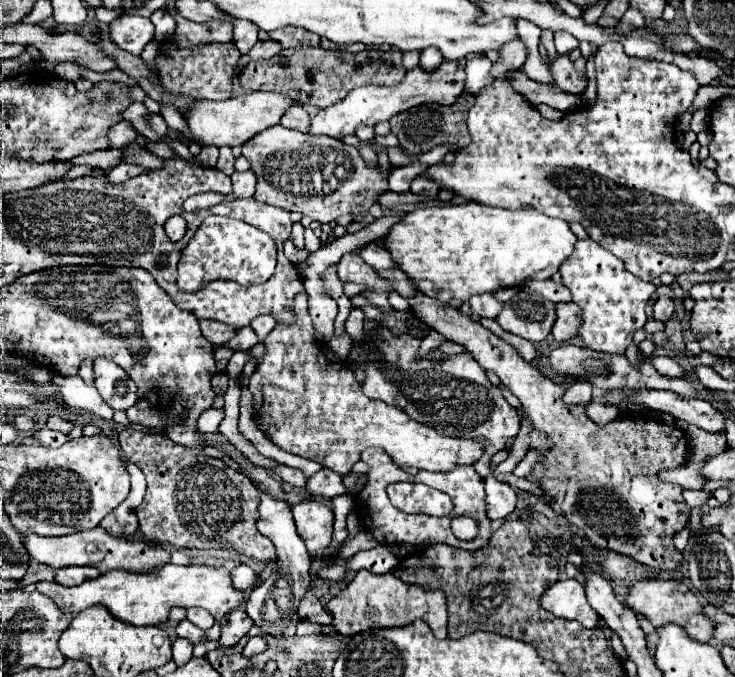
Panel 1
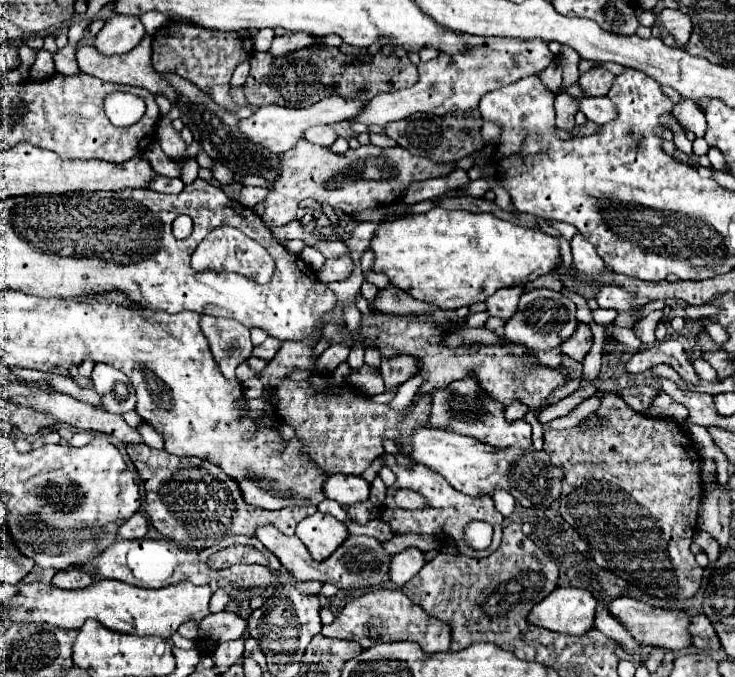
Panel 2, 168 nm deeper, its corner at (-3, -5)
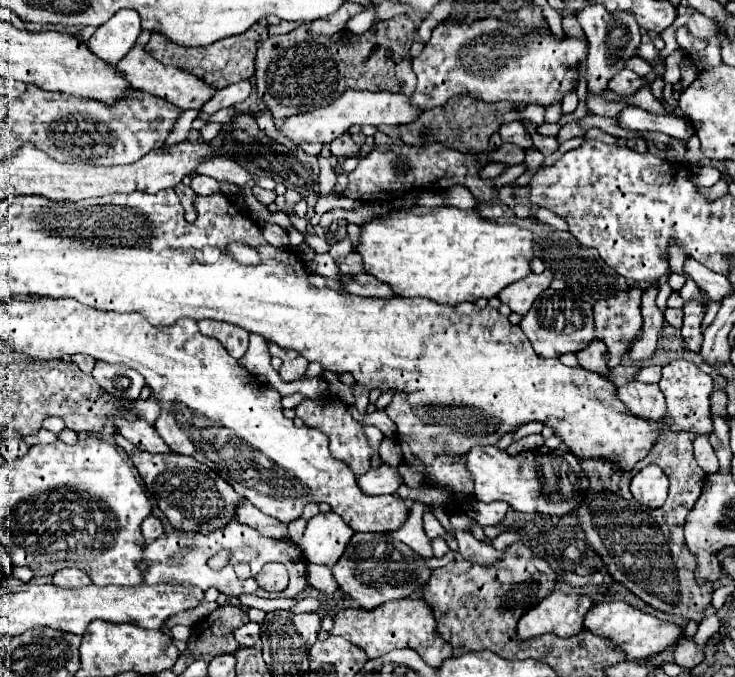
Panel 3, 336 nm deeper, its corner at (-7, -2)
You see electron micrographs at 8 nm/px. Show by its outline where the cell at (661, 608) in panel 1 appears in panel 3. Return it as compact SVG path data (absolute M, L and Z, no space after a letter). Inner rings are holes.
M622 600L600 602L600 604L592 606L592 610L588 610L588 614L586 614L584 628L588 628L594 634L612 638L612 642L616 642L622 648L622 652L626 654L628 660L660 654L660 652L668 650L670 646L674 646L682 634L682 626L672 624L672 622L664 622L648 612L642 612L642 610L622 602Z

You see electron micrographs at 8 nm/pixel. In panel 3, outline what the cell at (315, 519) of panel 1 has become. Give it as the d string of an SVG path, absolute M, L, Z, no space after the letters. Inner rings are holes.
M334 512L316 514L308 520L298 546L306 560L314 564L334 566L350 542L354 530Z

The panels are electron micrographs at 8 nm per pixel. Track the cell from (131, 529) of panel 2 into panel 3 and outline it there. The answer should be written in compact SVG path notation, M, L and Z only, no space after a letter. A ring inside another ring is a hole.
M148 516L144 522L142 522L142 536L146 540L154 540L154 538L160 538L162 532L164 532L164 526L162 522L156 518L156 516Z

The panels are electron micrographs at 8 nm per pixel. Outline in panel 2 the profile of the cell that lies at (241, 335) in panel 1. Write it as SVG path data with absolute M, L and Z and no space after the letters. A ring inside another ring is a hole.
M268 337L260 347L254 347L252 355L254 355L254 357L260 357L260 359L270 361L270 359L274 359L274 355L280 351L280 347L282 347L282 341Z

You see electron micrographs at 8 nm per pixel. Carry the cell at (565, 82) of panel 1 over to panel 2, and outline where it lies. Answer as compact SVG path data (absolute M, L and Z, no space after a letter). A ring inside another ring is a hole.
M592 69L592 71L586 71L584 75L580 75L578 79L578 85L586 91L586 95L590 97L598 97L598 95L606 95L610 91L614 83L614 75L606 69Z

